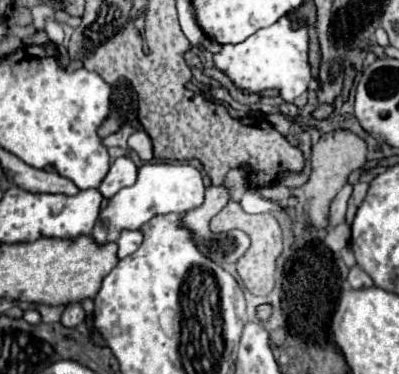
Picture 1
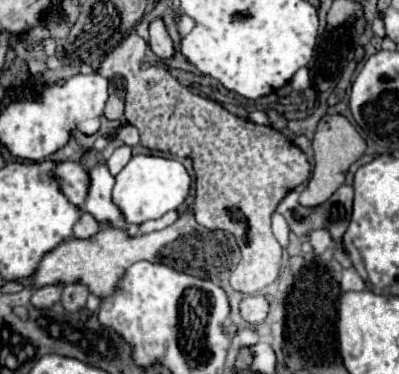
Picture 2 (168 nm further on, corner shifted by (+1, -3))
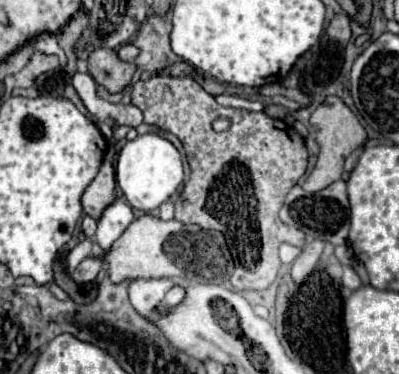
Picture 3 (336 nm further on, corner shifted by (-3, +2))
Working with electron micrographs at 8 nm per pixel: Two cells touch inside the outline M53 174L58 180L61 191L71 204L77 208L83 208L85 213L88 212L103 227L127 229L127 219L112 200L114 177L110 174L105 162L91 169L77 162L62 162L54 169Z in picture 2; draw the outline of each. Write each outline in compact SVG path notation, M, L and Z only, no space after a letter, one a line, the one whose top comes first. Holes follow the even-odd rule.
M62 162L53 174L69 202L77 208L83 208L89 193L89 169L77 162Z
M105 162L89 169L89 193L83 207L84 212L103 227L127 229L128 222L123 213L112 200L114 177Z

